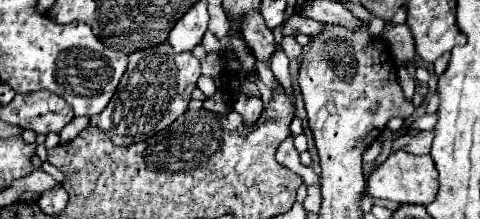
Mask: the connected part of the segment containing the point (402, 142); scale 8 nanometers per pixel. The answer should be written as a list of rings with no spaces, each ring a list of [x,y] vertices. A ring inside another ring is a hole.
[[[419,131],[415,137],[411,135],[403,135],[399,137],[395,143],[393,143],[393,151],[395,149],[405,149],[409,153],[415,153],[415,155],[421,155],[421,153],[429,153],[431,151],[431,131]]]

